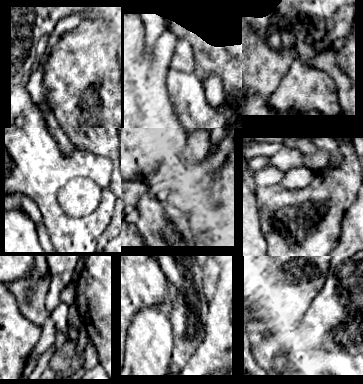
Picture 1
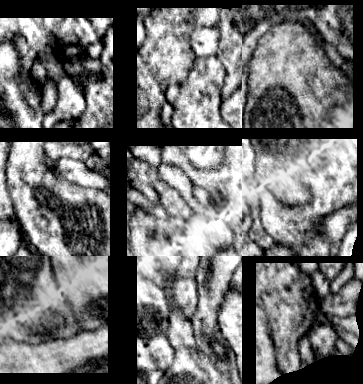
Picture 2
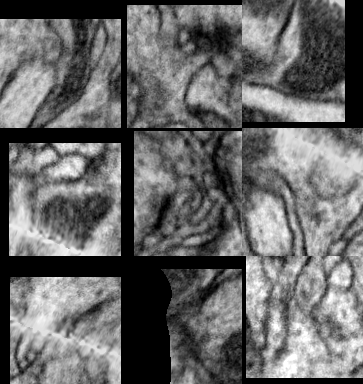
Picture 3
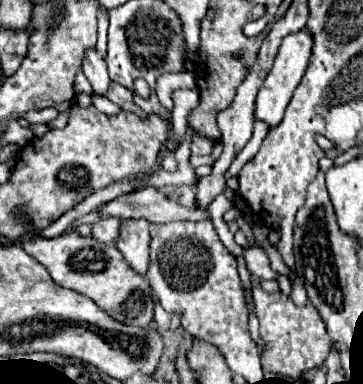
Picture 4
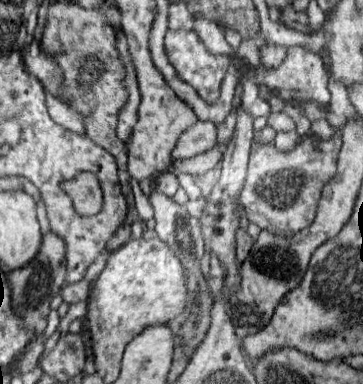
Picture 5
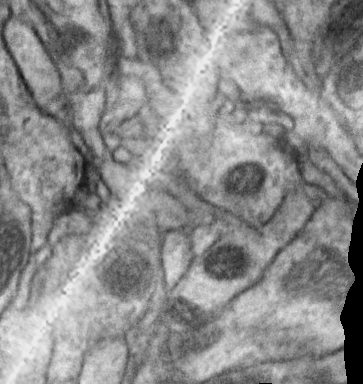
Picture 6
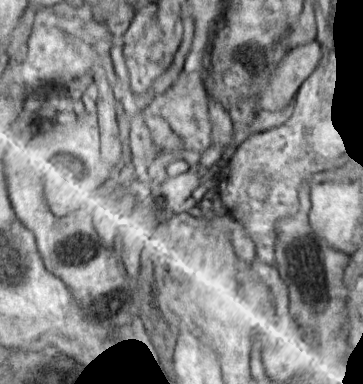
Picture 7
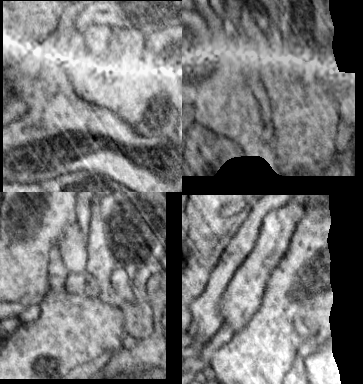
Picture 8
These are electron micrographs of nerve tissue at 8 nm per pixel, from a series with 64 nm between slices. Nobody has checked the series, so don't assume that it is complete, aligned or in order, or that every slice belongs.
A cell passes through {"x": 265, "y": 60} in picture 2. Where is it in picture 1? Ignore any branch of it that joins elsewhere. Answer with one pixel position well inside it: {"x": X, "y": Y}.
{"x": 84, "y": 87}

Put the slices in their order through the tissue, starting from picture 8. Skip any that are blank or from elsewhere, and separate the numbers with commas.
8, 4, 6, 7, 5, 1, 3, 2

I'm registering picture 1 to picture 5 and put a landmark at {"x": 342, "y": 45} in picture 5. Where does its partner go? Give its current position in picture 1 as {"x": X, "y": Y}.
{"x": 350, "y": 60}

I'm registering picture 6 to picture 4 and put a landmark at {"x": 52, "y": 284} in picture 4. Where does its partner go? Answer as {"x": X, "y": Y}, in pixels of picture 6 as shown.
{"x": 257, "y": 284}

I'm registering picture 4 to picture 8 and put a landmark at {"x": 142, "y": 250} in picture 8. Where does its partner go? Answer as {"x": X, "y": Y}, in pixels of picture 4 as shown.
{"x": 159, "y": 62}

